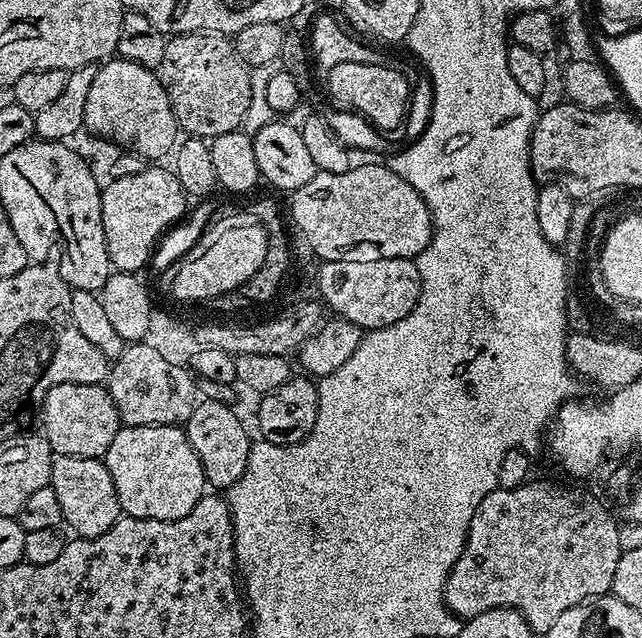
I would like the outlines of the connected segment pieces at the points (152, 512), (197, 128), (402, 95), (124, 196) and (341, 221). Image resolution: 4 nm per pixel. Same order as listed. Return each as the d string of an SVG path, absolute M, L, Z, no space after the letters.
M175 424L166 426L121 426L102 457L118 490L120 511L143 520L177 520L199 502L206 492L202 462L190 446L187 431Z
M187 32L171 37L158 69L179 127L192 138L211 138L241 127L251 104L253 76L238 58L235 43L215 32Z
M345 62L327 69L328 92L333 105L363 116L379 130L396 128L410 112L410 80L403 76L391 63L366 65L365 62Z
M156 166L142 170L142 174L109 179L107 183L103 185L100 201L108 257L115 271L139 273L139 268L144 270L149 267L153 249L164 233L185 219L190 208L189 197L178 182L175 171L168 169L167 172Z
M387 163L360 164L350 167L342 174L332 174L317 171L306 186L291 193L292 220L298 231L304 235L306 243L312 247L312 252L320 256L321 261L345 260L346 262L378 262L382 258L415 258L432 237L432 215L426 202L406 182L406 178L398 178L394 170L388 168Z

